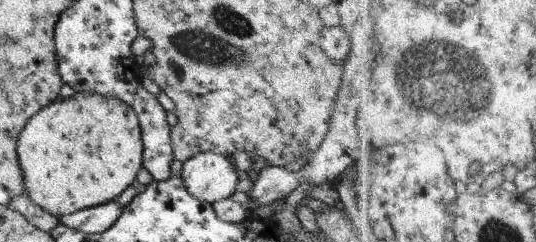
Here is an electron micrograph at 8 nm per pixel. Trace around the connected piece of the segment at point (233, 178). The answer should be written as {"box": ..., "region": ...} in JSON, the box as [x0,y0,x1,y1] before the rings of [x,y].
{"box":[180,151,238,205],"region":[[[207,151],[197,153],[181,163],[180,179],[183,181],[185,190],[194,199],[211,205],[214,202],[229,199],[229,196],[233,194],[238,181],[237,172],[233,171],[229,160],[225,157],[227,156]]]}

